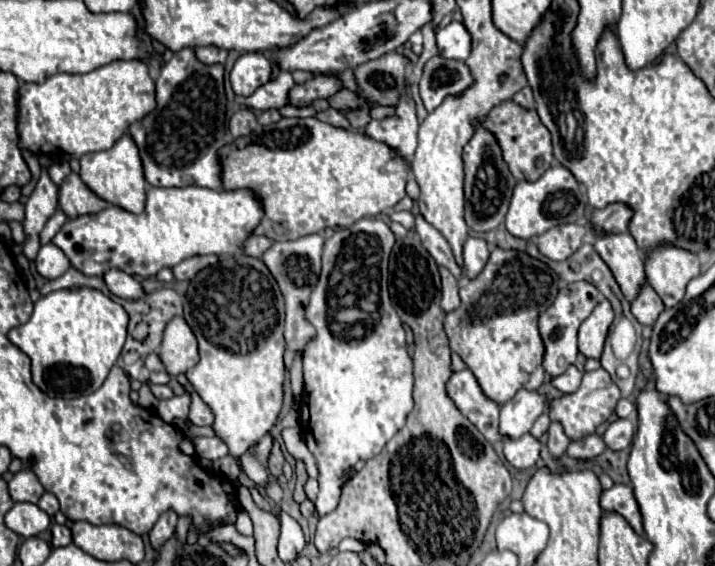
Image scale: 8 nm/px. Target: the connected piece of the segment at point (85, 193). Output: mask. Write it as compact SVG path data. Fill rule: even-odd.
M69 174L59 186L59 208L65 210L67 218L79 218L81 214L97 214L109 204L97 198L79 178L79 174Z

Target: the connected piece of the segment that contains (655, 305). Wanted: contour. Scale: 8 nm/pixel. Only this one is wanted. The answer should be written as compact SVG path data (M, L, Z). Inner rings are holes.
M645 284L641 288L641 294L631 302L633 316L637 318L637 322L641 322L645 326L651 326L663 310L665 310L665 306L663 306L661 298L649 284Z

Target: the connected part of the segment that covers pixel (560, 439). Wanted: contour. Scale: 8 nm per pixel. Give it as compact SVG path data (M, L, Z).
M551 424L549 426L549 442L547 442L551 458L555 460L555 458L563 456L565 450L567 450L567 446L569 446L569 438L565 436L563 428L559 424Z

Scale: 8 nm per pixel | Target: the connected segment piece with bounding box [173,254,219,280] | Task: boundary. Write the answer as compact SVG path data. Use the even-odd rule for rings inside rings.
M215 254L187 258L173 268L175 280L193 280L197 276L197 270L203 270L205 266L213 266L213 262L217 262L217 260L219 260L219 256L215 256Z

